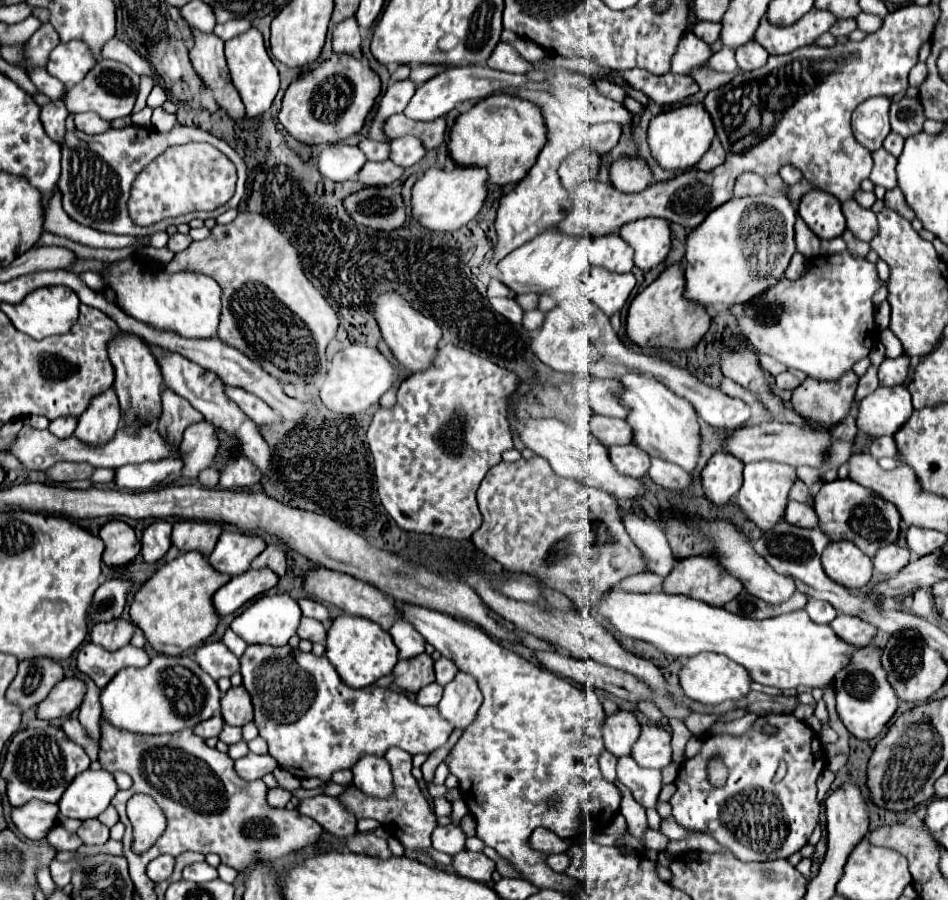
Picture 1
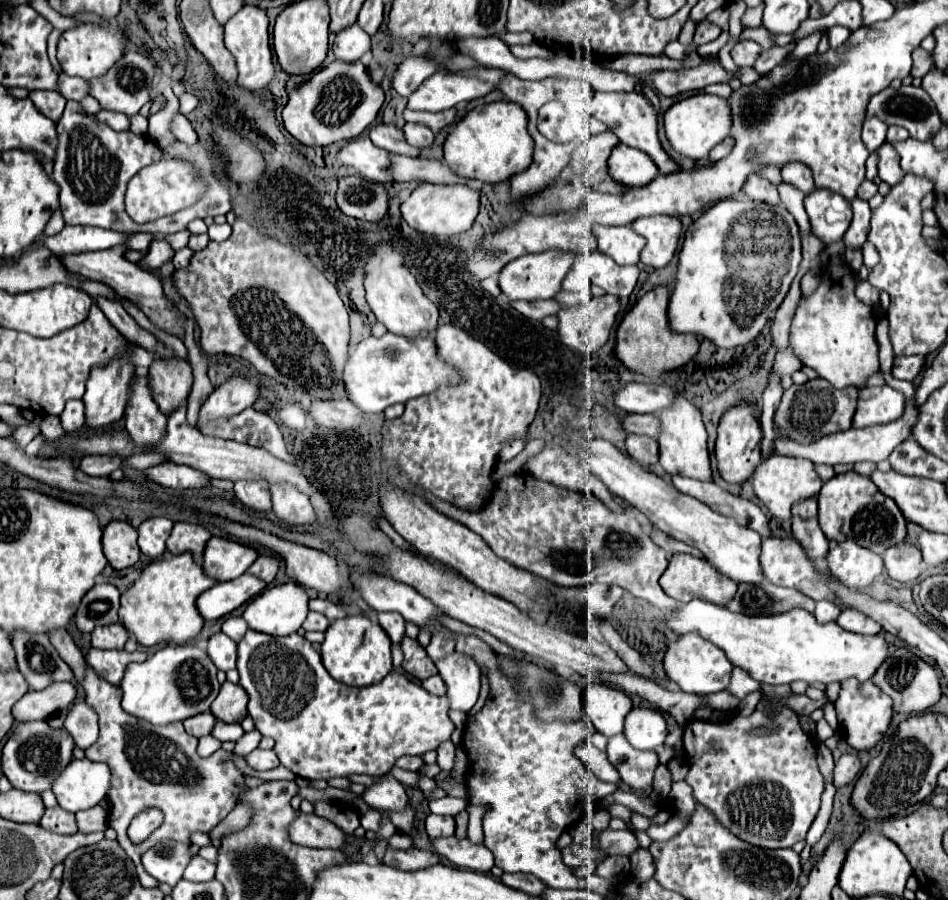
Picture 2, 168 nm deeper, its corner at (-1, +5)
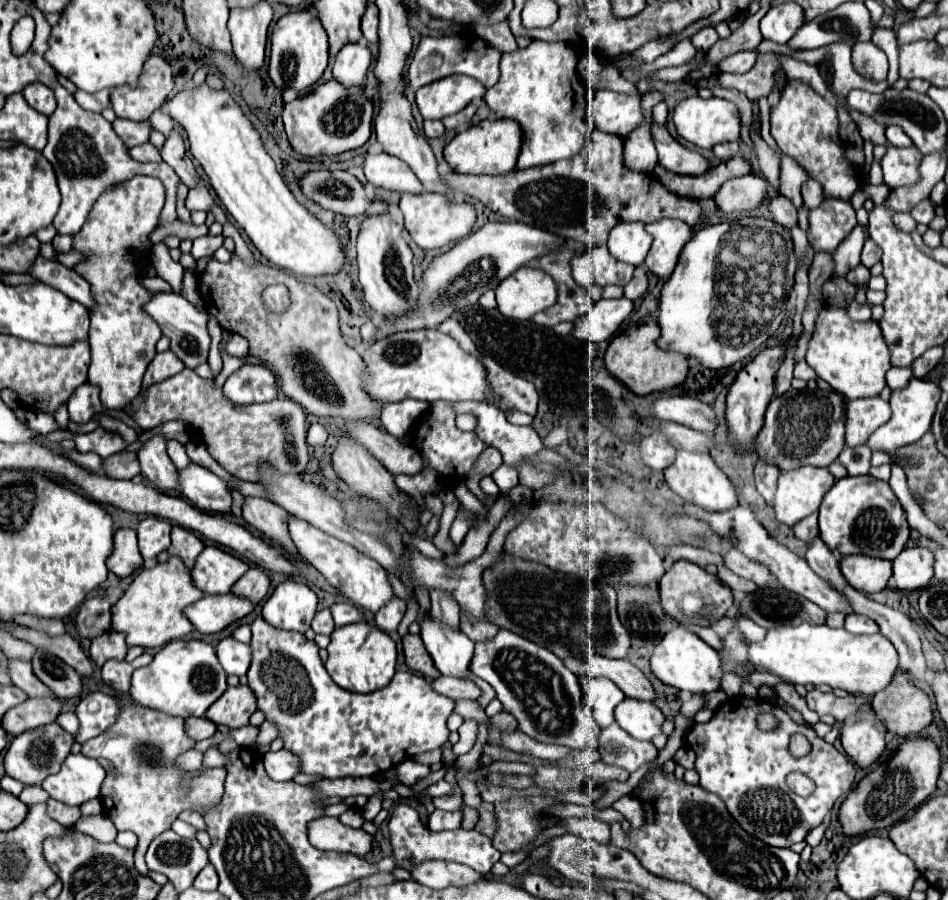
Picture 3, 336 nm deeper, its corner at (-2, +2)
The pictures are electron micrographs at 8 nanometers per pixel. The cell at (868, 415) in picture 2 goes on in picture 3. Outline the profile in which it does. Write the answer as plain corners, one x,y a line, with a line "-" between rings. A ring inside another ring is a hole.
880,396
858,398
846,402
846,444
860,446
870,434
886,424
892,416
892,408

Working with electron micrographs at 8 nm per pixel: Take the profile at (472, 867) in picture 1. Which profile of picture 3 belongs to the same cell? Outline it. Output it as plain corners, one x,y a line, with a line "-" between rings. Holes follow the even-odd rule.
398,802
394,804
394,810
390,814
390,840
392,840
392,848
394,848
394,856
396,856
396,866
410,870
412,866
424,862
424,860
452,860
458,864
466,864
470,868
474,868
480,874
490,874
492,866
500,860
500,852
496,852
496,848
492,848
492,842
488,836
476,832
476,830
452,830
452,832
430,832
426,826
420,824
418,820
418,812
412,810
408,804

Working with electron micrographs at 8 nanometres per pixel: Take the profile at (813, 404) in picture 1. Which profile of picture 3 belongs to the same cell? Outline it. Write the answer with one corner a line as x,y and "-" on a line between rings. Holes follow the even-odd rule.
790,390
776,396
766,410
764,426
758,436
756,452
762,460
776,464
780,470
800,466
828,466
846,444
846,402
834,390

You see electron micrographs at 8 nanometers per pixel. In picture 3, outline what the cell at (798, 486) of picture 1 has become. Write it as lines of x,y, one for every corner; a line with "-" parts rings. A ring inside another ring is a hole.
814,512
814,514
806,516
804,520
800,520
800,522
794,526
794,534
796,534
796,538
808,542
808,540
814,540
814,538
819,535
818,529
818,514

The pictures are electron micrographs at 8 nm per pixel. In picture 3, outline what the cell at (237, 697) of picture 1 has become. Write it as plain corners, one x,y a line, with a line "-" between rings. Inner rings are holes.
228,686
228,690
208,708
206,718
230,728
248,724
248,718
256,710
256,696
248,686

